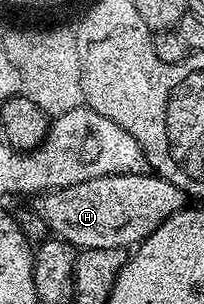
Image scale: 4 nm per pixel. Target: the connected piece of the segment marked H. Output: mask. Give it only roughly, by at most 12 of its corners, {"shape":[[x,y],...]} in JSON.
{"shape":[[156,174],[83,180],[32,199],[56,237],[125,250],[186,209]]}

